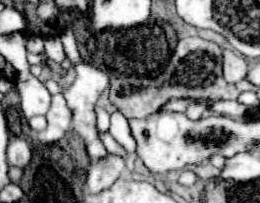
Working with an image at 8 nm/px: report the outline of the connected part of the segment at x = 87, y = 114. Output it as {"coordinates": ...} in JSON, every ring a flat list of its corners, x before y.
{"coordinates":[[64,30,64,32,60,34,60,38,62,38,64,52,66,52,68,60,72,62,72,68,76,70,76,80,74,80,74,84,72,84,70,88,66,88,66,90,60,90,60,92,64,94,64,98,66,98,68,106,70,106,70,108,72,108,72,112,74,112,72,130,74,130,74,132,78,132,78,134,82,136,82,140,86,142,88,154,90,154,90,158,92,158,92,162,94,162,94,160,98,160,98,158,102,158,102,156,106,154,106,148,104,148,104,146,102,146,102,142,98,140,96,118,94,118,94,110,92,110,92,108,94,108,94,104,96,104,96,100,98,100,100,92,104,92,104,90,108,88,108,84,110,84,110,72,108,72,108,70,94,68,92,64,86,64,86,62,82,62,82,60,80,60,80,54,78,54,78,50,76,50,76,40,74,40,72,30]]}

